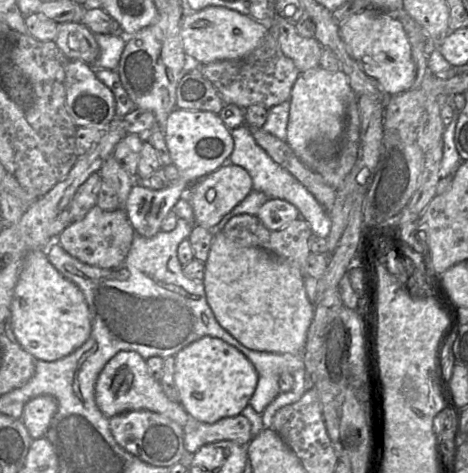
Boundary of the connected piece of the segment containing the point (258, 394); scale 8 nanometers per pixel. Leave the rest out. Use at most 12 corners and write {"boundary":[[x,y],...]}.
{"boundary":[[219,323],[210,337],[234,346],[254,365],[248,404],[259,414],[281,393],[280,374],[305,367],[302,353],[254,351]]}

